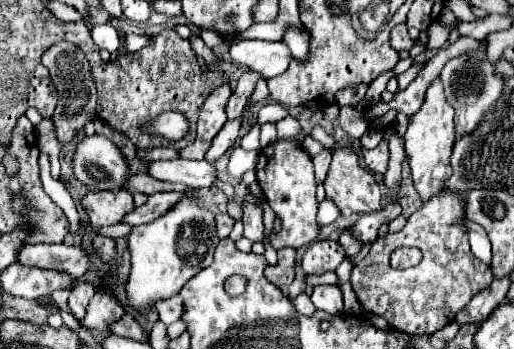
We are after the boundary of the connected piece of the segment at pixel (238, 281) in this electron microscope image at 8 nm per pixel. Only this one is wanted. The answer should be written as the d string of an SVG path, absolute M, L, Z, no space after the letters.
M234 275L230 277L225 283L225 290L231 296L238 296L244 293L246 285L244 284L244 277Z

